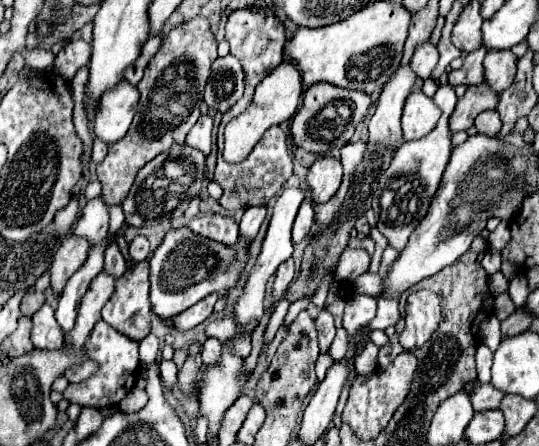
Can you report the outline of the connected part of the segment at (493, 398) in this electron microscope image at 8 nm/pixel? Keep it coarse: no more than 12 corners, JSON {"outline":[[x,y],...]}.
{"outline":[[492,384],[470,394],[474,412],[498,408],[502,396]]}

